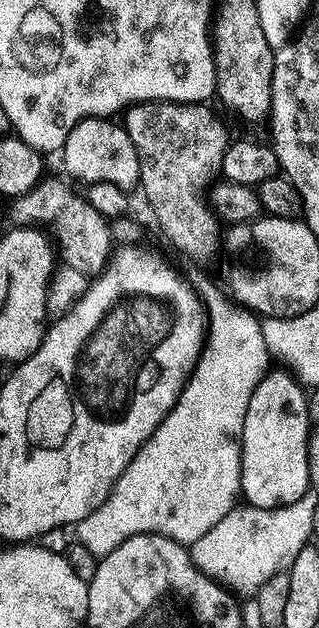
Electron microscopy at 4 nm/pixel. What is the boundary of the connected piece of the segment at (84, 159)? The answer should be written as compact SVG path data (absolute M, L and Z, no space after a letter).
M89 117L76 123L62 144L62 165L84 183L107 181L125 191L137 190L140 185L140 167L136 147L132 147L132 139L128 139L125 128L121 124L113 125L114 123L104 117Z

